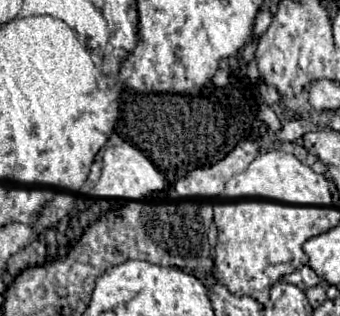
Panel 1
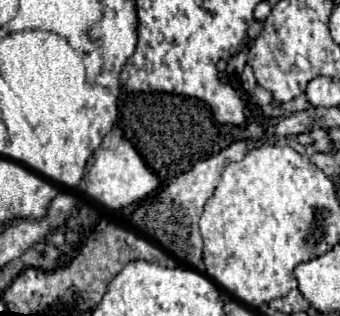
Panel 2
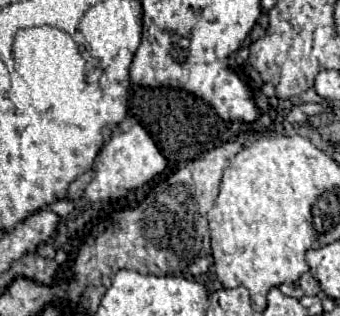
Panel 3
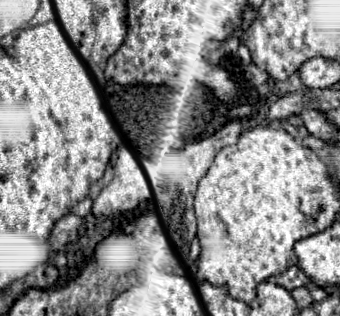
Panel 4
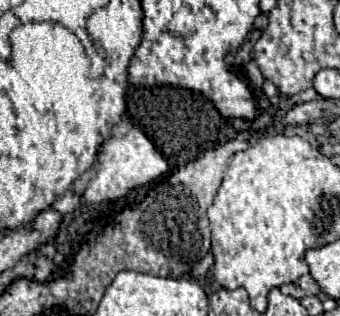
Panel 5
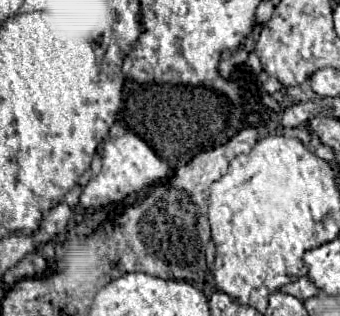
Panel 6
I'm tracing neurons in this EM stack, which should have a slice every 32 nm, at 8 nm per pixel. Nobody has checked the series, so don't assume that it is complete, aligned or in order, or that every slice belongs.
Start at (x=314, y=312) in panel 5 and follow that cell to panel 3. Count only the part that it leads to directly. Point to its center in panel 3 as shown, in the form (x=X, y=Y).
(x=315, y=308)

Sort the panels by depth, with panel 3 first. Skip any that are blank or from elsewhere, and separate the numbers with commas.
3, 5, 2, 4, 6, 1

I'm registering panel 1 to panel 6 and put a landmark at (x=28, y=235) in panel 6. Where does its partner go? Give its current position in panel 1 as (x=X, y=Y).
(x=31, y=220)

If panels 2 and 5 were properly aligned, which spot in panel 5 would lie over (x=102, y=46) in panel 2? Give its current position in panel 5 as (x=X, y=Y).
(x=108, y=37)

